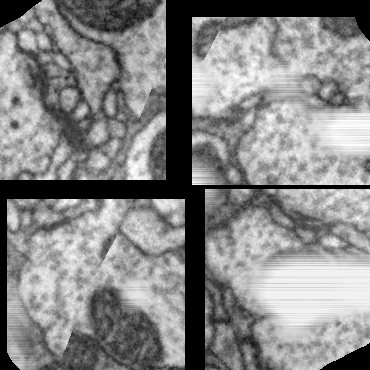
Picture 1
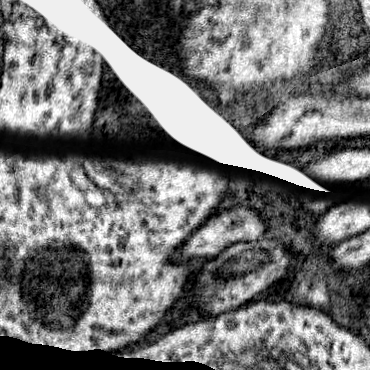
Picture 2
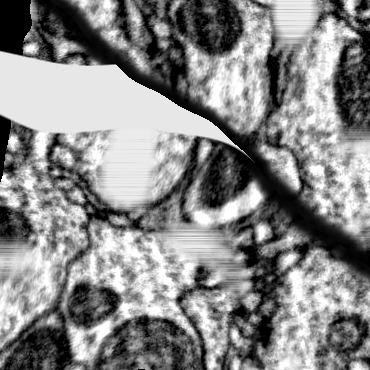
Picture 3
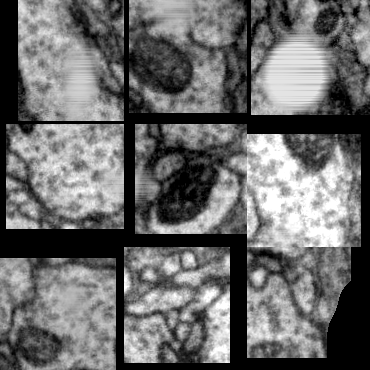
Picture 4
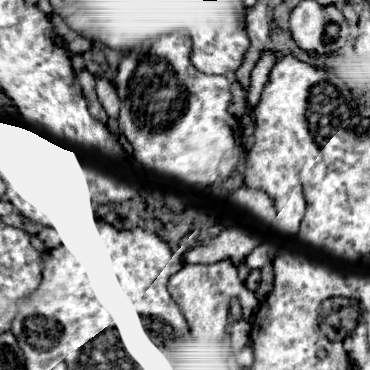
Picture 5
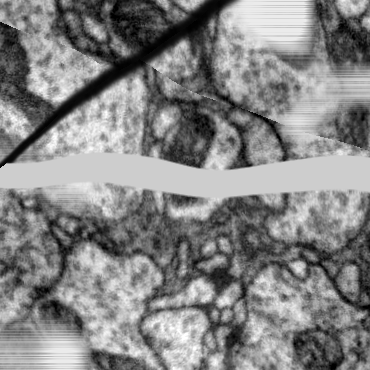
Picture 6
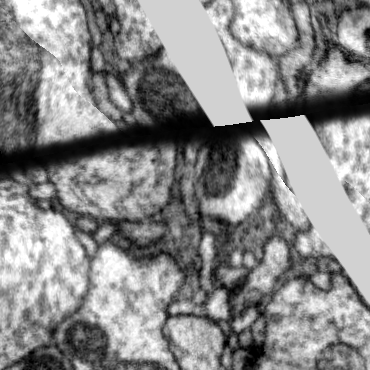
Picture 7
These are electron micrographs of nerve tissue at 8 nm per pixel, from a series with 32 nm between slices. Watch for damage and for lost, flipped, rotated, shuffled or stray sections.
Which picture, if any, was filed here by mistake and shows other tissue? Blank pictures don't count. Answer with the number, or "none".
2

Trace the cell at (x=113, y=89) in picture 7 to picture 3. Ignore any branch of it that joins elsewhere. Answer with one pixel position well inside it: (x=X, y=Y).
(x=159, y=27)

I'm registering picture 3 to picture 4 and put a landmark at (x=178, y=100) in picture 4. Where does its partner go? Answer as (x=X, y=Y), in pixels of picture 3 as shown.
(x=222, y=62)

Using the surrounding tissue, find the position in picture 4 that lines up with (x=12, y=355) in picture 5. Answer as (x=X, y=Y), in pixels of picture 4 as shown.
(x=9, y=366)

